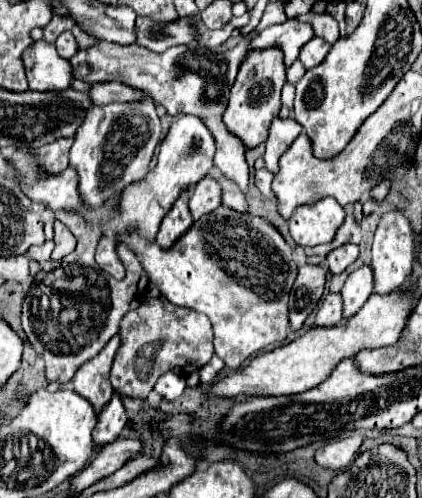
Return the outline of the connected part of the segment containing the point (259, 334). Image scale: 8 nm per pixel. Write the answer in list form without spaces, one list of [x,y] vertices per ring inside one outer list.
[[[218,206],[216,212],[194,222],[170,250],[162,250],[156,242],[142,240],[136,232],[130,232],[124,242],[140,258],[148,278],[162,290],[166,300],[210,318],[214,328],[214,350],[226,366],[236,370],[266,346],[288,338],[288,292],[296,280],[296,264],[292,260],[292,248],[266,220]]]

